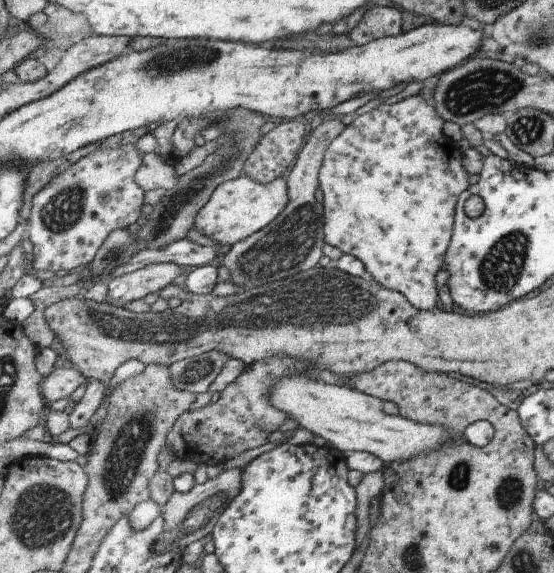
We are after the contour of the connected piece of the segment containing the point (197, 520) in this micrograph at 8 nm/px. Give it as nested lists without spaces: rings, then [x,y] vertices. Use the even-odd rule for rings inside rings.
[[[247,464],[241,468],[223,471],[214,479],[209,479],[201,484],[197,483],[186,493],[175,490],[161,509],[164,517],[164,535],[156,540],[158,548],[171,551],[174,543],[184,547],[195,540],[204,542],[210,537],[221,515],[241,492],[242,470],[246,469],[246,466]]]

